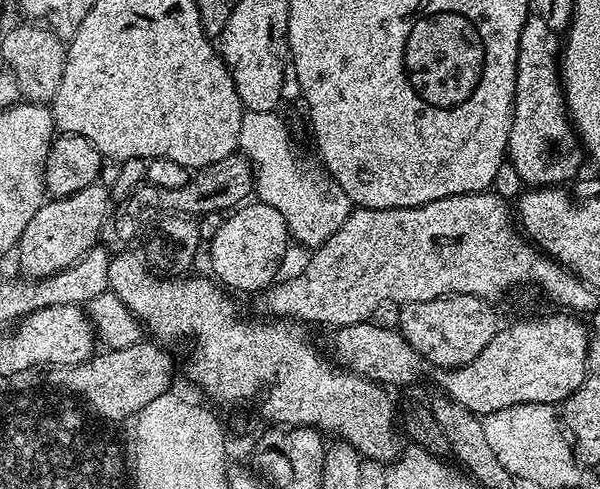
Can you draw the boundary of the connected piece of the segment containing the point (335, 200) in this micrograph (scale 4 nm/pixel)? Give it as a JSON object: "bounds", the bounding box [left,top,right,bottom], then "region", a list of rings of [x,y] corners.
{"bounds":[239,111,353,250],"region":[[[244,111],[239,135],[239,148],[242,155],[257,169],[255,192],[264,204],[273,206],[285,218],[290,239],[304,244],[307,250],[314,250],[334,234],[349,218],[353,205],[350,198],[341,190],[322,167],[310,164],[295,149],[291,132],[285,121],[274,112]]]}

